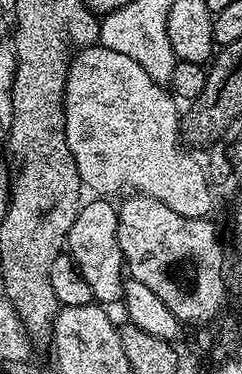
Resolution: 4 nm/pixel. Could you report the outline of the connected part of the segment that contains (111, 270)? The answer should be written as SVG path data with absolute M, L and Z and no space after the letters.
M91 199L88 203L80 204L79 213L73 219L73 227L69 227L67 236L66 252L77 263L85 283L89 283L89 291L92 298L99 303L108 303L107 301L118 302L123 296L123 287L125 284L125 262L121 243L117 239L117 223L119 222L119 210L107 199Z

